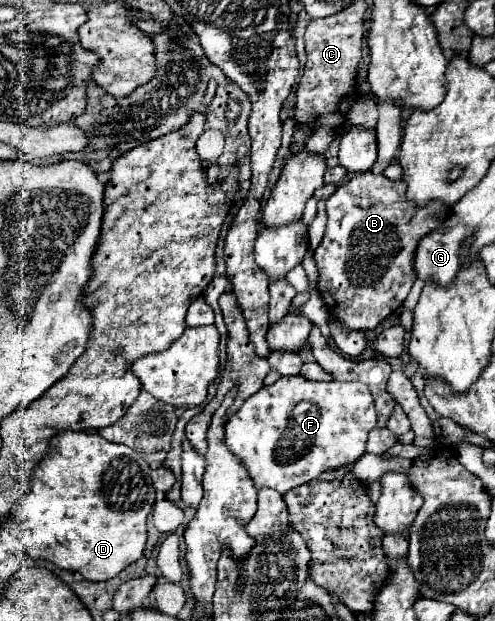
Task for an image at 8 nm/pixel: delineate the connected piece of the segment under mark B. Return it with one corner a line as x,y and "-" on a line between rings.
363,172
343,182
325,202
327,228
321,244
315,250
315,262
319,270
317,290
321,292
331,318
343,322
347,330
373,330
379,322
401,308
417,278
413,270
413,256
421,236
441,226
449,216
449,206
445,202
433,200
427,202
427,206
417,206
407,200
405,192
407,184
403,180
389,180
383,174
375,176
371,172

